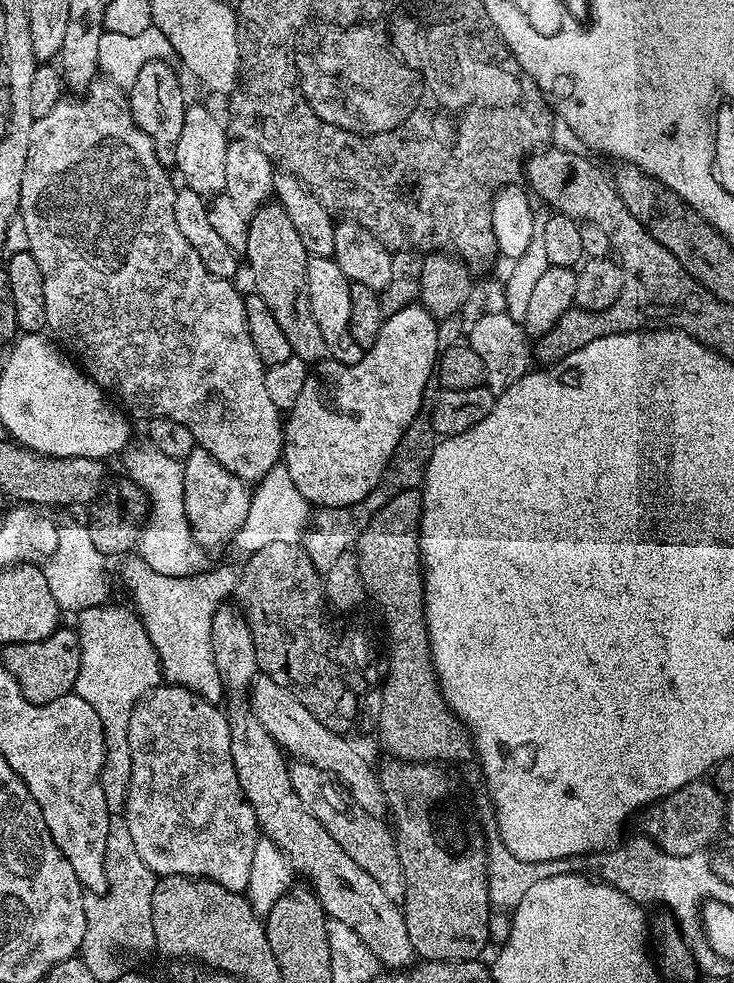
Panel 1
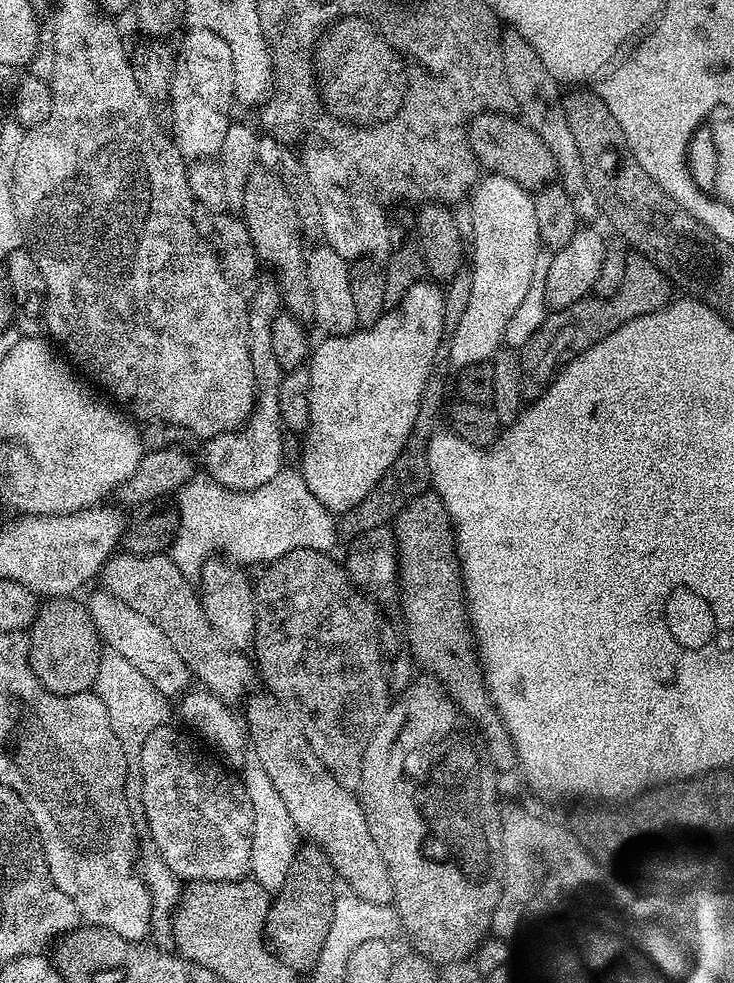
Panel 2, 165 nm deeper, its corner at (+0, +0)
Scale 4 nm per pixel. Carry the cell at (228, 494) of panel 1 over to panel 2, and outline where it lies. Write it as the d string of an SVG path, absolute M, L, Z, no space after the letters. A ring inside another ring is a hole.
M268 282L250 296L248 306L248 341L250 342L250 358L254 362L254 378L258 382L256 405L247 424L234 432L218 434L207 441L208 449L204 452L204 464L207 475L224 488L232 492L249 492L262 482L274 478L281 468L285 467L284 436L285 429L280 422L278 410L278 389L282 369L278 366L278 358L274 358L274 350L270 350L270 326L276 313L281 311L280 290L275 283Z

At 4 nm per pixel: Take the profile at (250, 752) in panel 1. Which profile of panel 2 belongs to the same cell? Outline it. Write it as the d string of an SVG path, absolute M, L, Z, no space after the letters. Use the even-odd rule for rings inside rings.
M210 558L198 577L198 595L206 622L233 650L247 649L256 633L256 594L253 581L248 578L249 573L239 563L227 558Z

